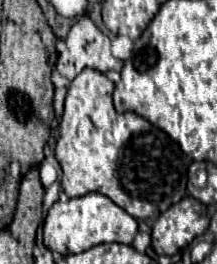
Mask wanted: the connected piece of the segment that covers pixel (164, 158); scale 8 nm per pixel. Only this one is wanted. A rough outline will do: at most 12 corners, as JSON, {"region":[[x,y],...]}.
{"region":[[95,69],[71,81],[55,157],[67,197],[157,219],[185,155]]}

